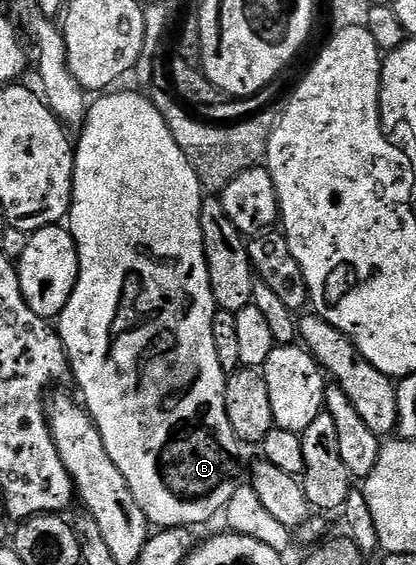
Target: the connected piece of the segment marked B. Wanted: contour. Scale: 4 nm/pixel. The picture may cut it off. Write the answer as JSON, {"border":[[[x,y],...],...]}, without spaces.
{"border":[[[108,91],[97,101],[88,106],[88,116],[84,118],[84,126],[78,130],[74,141],[76,162],[74,163],[74,179],[72,180],[72,206],[68,208],[66,228],[72,234],[78,251],[78,279],[66,307],[58,318],[58,332],[64,349],[68,353],[68,364],[71,376],[76,376],[76,385],[80,388],[79,396],[92,421],[102,435],[102,443],[106,443],[106,452],[114,459],[114,467],[122,471],[122,479],[130,483],[130,491],[134,491],[134,499],[138,499],[138,507],[146,511],[149,526],[160,529],[183,529],[204,525],[212,516],[223,514],[224,509],[234,499],[234,491],[242,484],[240,477],[240,452],[242,446],[234,435],[234,427],[230,427],[230,419],[226,415],[226,383],[228,378],[222,371],[222,363],[218,363],[218,350],[214,348],[214,315],[216,300],[210,287],[210,275],[206,267],[206,255],[202,243],[202,227],[200,226],[200,203],[202,186],[190,159],[178,147],[166,119],[154,107],[151,96],[140,93],[116,93]]]}

